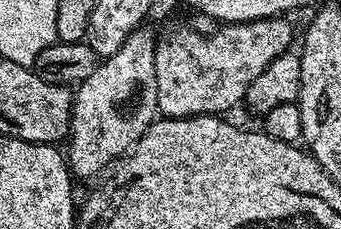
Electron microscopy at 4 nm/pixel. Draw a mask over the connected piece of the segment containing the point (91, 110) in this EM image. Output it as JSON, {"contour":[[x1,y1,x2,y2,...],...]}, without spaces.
{"contour":[[149,24,135,28,131,36,123,40,123,48,104,59,97,70,76,87,67,139,67,161,74,179,93,178,105,169,108,171,132,150,139,136,143,136,158,117,155,84,158,37,158,31,153,31]]}

